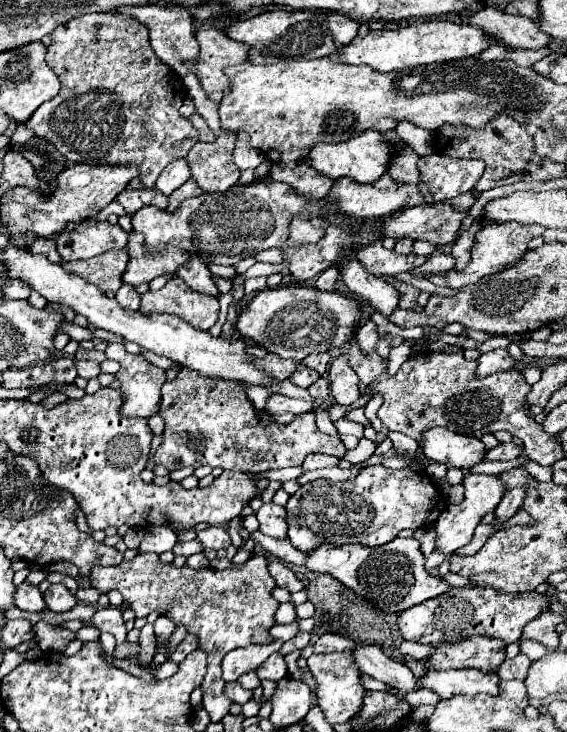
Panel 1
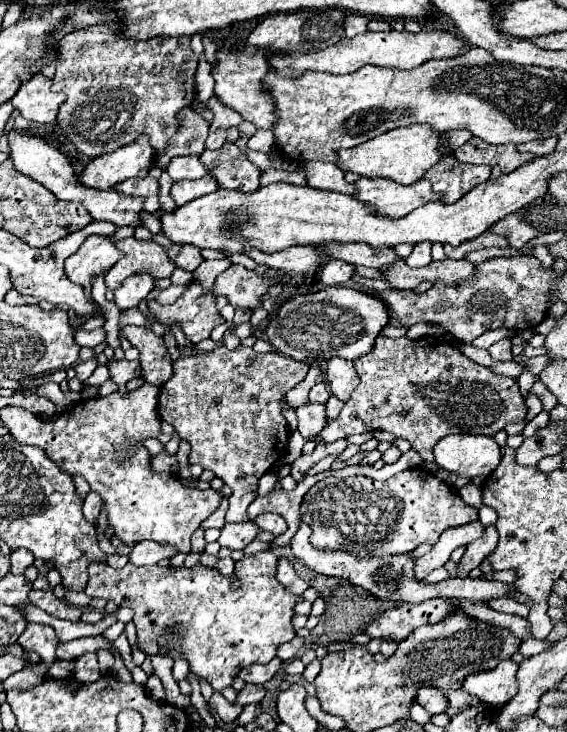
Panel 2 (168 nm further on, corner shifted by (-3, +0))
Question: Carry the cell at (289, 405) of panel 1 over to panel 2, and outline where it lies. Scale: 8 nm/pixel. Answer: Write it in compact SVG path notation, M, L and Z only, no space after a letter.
M309 403L309 405L297 407L295 413L297 413L297 419L299 419L297 429L303 435L303 439L307 439L307 441L317 437L327 425L325 405L321 405L321 403Z

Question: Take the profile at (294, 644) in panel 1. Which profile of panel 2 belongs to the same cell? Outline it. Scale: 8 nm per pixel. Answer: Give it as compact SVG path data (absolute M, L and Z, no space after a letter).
M297 635L295 639L291 639L291 641L283 643L283 645L279 645L277 657L279 657L283 663L287 663L287 661L291 661L293 657L297 657L297 655L303 651L303 647L305 647L305 639Z

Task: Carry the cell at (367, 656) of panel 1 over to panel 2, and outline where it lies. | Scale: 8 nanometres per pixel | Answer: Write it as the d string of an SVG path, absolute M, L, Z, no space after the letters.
M421 687L419 695L417 695L417 703L423 705L431 715L445 713L449 707L449 699L445 697L445 693L441 693L439 689L433 689L433 687Z

